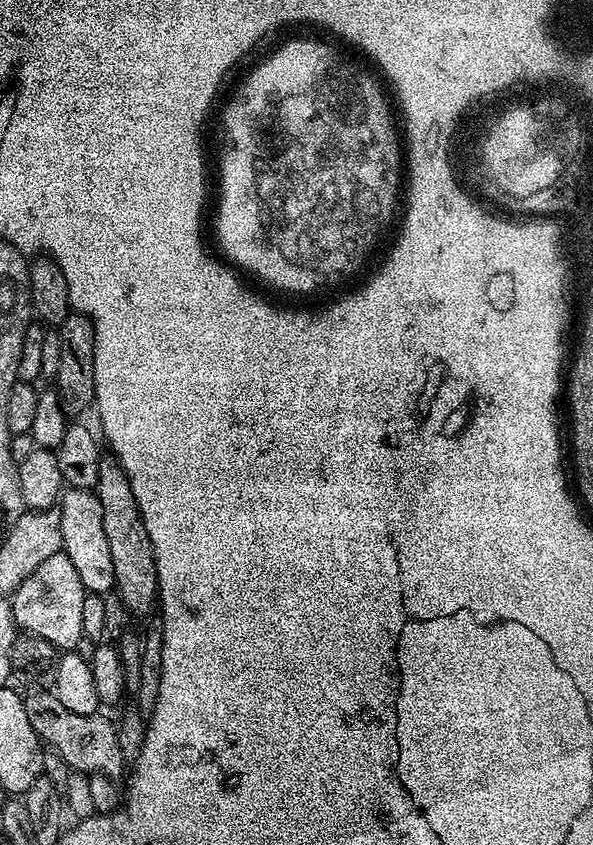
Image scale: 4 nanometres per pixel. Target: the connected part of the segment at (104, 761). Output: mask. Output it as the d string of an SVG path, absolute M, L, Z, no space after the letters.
M52 690L27 693L24 696L24 705L26 718L30 718L30 726L34 726L40 741L49 749L57 751L63 761L69 764L73 773L109 776L114 781L119 781L125 775L126 761L122 754L122 746L118 746L116 724L108 721L104 714L74 714L74 710L66 710L66 706L58 702L55 691Z

